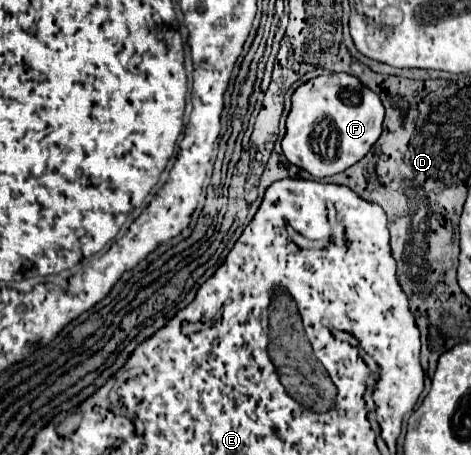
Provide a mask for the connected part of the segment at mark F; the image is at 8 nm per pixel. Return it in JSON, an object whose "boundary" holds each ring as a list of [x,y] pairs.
{"boundary":[[[329,74],[309,80],[299,86],[293,94],[293,108],[287,118],[287,134],[283,138],[283,154],[297,168],[309,172],[315,178],[329,178],[333,174],[345,172],[349,166],[357,164],[379,140],[383,130],[383,104],[375,92],[363,88],[363,84],[349,74]]]}

